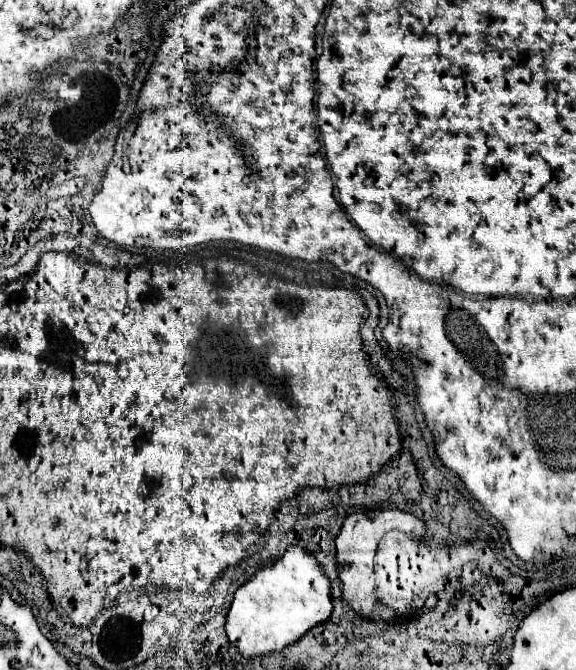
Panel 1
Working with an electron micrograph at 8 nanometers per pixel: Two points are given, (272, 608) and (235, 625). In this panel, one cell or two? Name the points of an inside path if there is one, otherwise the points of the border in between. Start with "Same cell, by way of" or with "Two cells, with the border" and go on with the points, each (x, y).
Same cell, by way of (257, 625)

